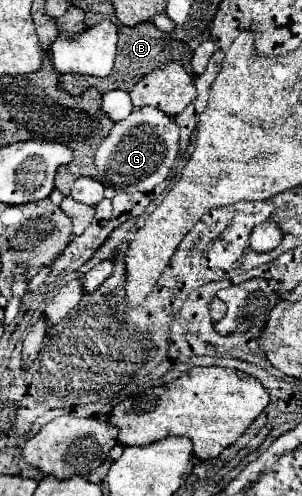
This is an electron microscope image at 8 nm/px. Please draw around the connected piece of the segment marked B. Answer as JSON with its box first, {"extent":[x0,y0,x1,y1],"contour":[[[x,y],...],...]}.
{"extent":[59,22,193,96],"contour":[[[153,22],[147,24],[137,24],[135,28],[117,24],[119,30],[119,44],[117,44],[117,58],[115,58],[115,66],[113,72],[105,78],[89,78],[89,76],[71,76],[63,74],[59,79],[59,86],[68,94],[73,96],[81,95],[89,86],[97,88],[101,94],[111,92],[111,90],[131,90],[133,84],[137,84],[149,70],[157,68],[159,64],[167,62],[167,60],[179,60],[185,64],[187,72],[191,72],[191,58],[193,58],[193,50],[179,42],[179,40],[171,40],[171,36],[163,34]]]}

